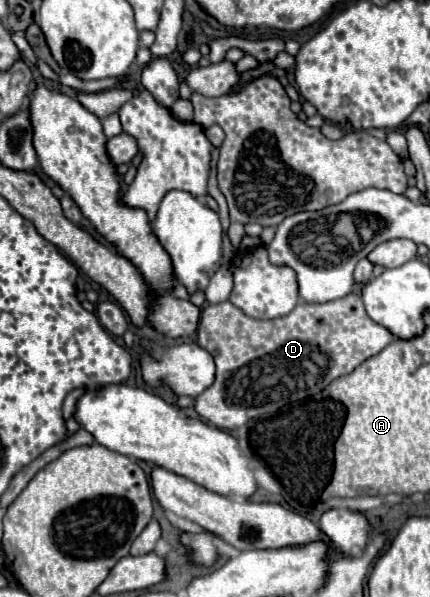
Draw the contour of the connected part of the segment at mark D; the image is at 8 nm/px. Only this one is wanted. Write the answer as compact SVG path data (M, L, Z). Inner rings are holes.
M350 293L344 299L336 299L332 303L320 303L320 305L298 303L288 315L276 319L248 317L230 301L208 305L202 311L202 319L198 325L198 345L214 355L216 381L208 391L196 397L194 409L218 429L242 427L250 419L270 415L290 401L300 401L316 395L318 391L328 387L334 379L352 373L366 359L378 355L390 341L392 335L388 335L384 327L368 319L364 305L360 303L360 297L356 293Z

